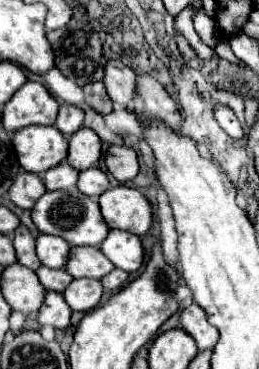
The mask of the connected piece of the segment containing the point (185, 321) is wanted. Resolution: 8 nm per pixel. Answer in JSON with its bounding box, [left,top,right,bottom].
[182,303,218,351]

